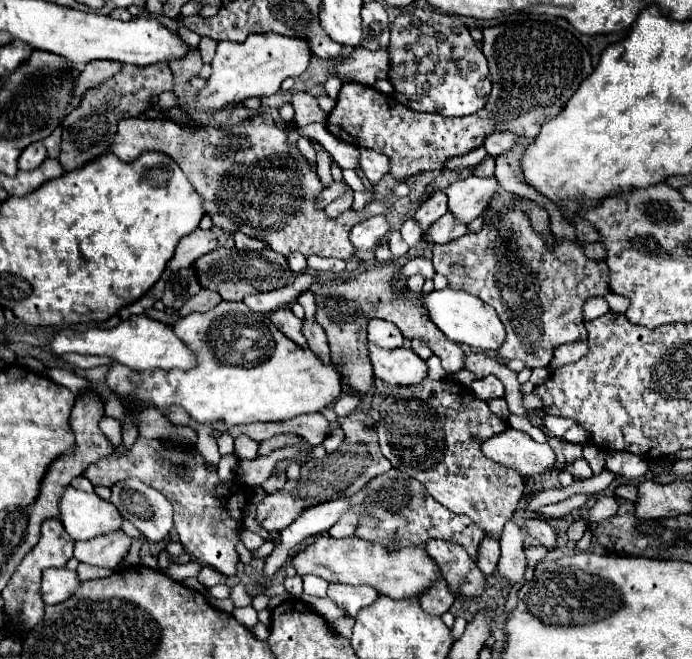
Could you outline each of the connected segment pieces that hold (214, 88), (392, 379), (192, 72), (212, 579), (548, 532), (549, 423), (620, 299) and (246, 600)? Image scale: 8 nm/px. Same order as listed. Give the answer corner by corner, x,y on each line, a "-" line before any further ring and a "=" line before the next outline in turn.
252,34
242,44
218,42
212,58
212,74
206,86
196,92
198,110
220,110
226,106
242,104
252,96
272,96
280,90
280,84
288,76
300,76
310,62
310,48
306,40
288,38
280,34
=
366,342
370,360
374,366
374,376
388,384
414,384
426,378
426,362
420,360
412,350
394,348
386,350
=
190,48
182,58
174,58
168,62
172,72
174,72
174,94
182,96
184,92
184,84
196,76
202,68
202,56
200,56
200,48
=
202,566
200,574
198,574
198,582
204,584
206,588
210,588
210,586
214,586
214,584
224,584
226,578
224,578
218,570
214,570
214,568
210,568
210,566
=
528,520
526,522
526,528
528,532
546,548
556,548
556,542
558,542
558,534
556,530
546,522
546,520
=
546,416
546,418
544,418
544,424
546,424
546,428
548,428
550,434
554,434
554,436
564,436
564,432
566,432
570,426
578,424
578,422
572,420
572,418
562,418
562,416
=
610,292
610,294
606,294
604,296
604,300
608,302
608,306
610,306
610,310
614,310
614,312
626,312
628,310
628,298
624,298
624,296
618,296
618,294
614,294
614,292
=
239,583
232,588
231,600
233,601
235,607
246,607
252,604
252,597
247,592
244,584

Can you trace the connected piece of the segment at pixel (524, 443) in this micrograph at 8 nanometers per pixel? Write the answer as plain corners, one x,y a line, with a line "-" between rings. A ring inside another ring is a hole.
506,430
488,442
482,442
482,452
504,466
516,468
522,476
544,474
556,468
556,454
548,442
536,442
520,430

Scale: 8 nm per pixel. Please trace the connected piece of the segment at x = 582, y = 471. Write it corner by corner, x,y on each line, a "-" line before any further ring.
576,460
574,464
568,464
568,472
576,474
576,476
578,476
578,478
582,478
582,480
586,480
586,478
592,478
592,476
594,476
594,472
592,472
592,468
588,466
588,462
586,462
586,460

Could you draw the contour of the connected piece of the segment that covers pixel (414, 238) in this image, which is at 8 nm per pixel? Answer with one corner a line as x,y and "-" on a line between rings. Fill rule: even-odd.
410,218
410,220
406,220
406,222
402,224
400,234
402,234
404,242
406,242
410,248
414,248
414,246
422,240
422,230
418,228
418,224
416,224
412,218

